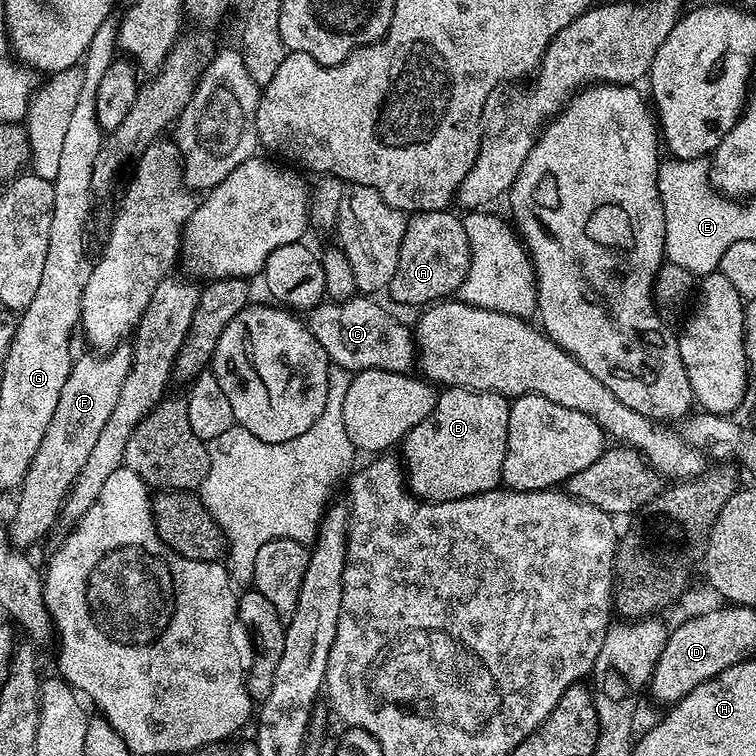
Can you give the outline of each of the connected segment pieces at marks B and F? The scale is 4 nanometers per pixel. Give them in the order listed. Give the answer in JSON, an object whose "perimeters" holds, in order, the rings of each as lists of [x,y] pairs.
{"perimeters":[[[[444,388],[434,410],[409,430],[402,441],[406,483],[412,495],[421,500],[457,500],[501,487],[509,403],[509,397],[496,392]]],[[[121,342],[115,348],[107,349],[103,354],[92,354],[96,356],[80,356],[77,355],[72,361],[72,369],[69,377],[66,378],[66,386],[62,386],[62,394],[58,394],[58,406],[54,406],[54,418],[50,418],[50,426],[46,426],[46,434],[42,434],[42,446],[38,446],[38,452],[34,454],[34,460],[30,462],[30,466],[26,470],[26,478],[20,483],[16,496],[16,509],[12,512],[12,521],[7,521],[6,527],[8,538],[11,540],[12,547],[17,550],[28,550],[31,544],[36,544],[48,531],[52,528],[52,523],[57,523],[60,515],[60,508],[64,504],[64,499],[68,496],[68,491],[72,489],[74,478],[78,478],[78,474],[82,470],[82,466],[86,466],[90,453],[94,451],[94,445],[98,443],[98,434],[102,434],[102,426],[106,426],[110,414],[114,411],[114,405],[118,402],[118,394],[122,394],[122,382],[126,380],[126,374],[130,372],[132,365],[132,345],[128,342]]]]}

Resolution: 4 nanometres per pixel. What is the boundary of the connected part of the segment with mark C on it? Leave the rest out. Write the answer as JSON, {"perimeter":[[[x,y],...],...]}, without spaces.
{"perimeter":[[[352,294],[349,300],[336,300],[333,304],[321,302],[307,313],[306,323],[309,330],[318,338],[322,350],[326,350],[329,361],[337,368],[345,368],[350,374],[364,370],[386,370],[411,373],[418,360],[416,337],[413,329],[400,320],[395,320],[382,305],[379,299],[368,294]]]}

